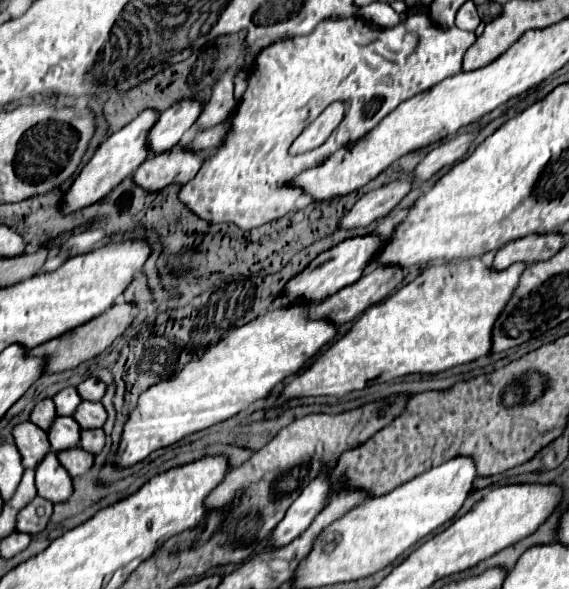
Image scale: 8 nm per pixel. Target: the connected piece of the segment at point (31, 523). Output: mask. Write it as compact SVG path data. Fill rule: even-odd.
M36 497L30 505L26 505L20 511L16 531L24 531L28 535L34 535L34 533L44 531L46 525L48 525L48 521L50 521L50 517L52 517L52 507L54 505L48 499Z

